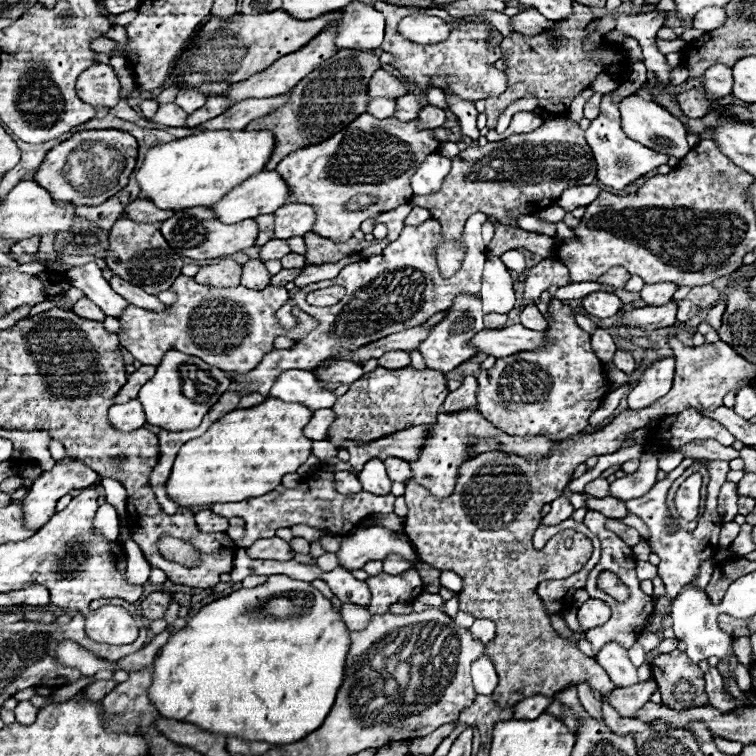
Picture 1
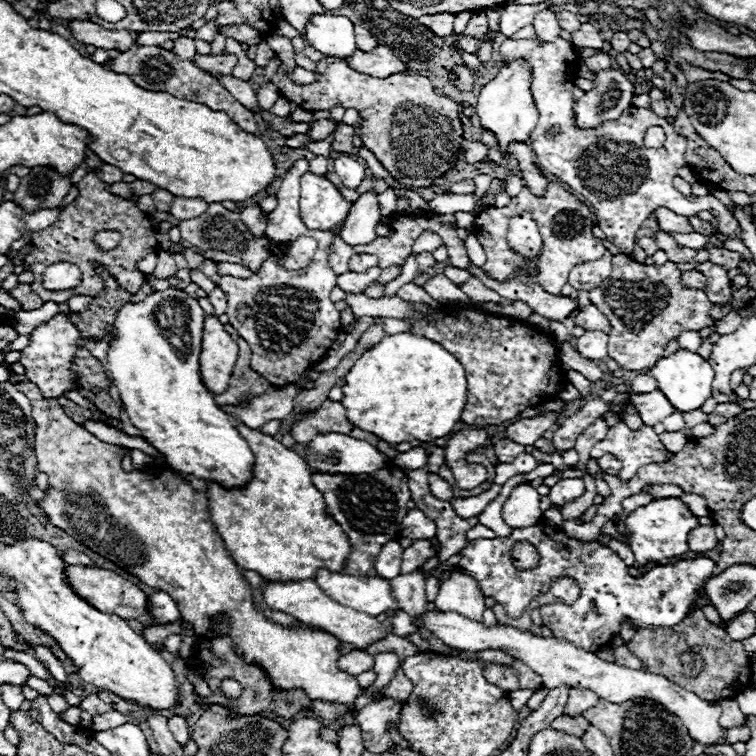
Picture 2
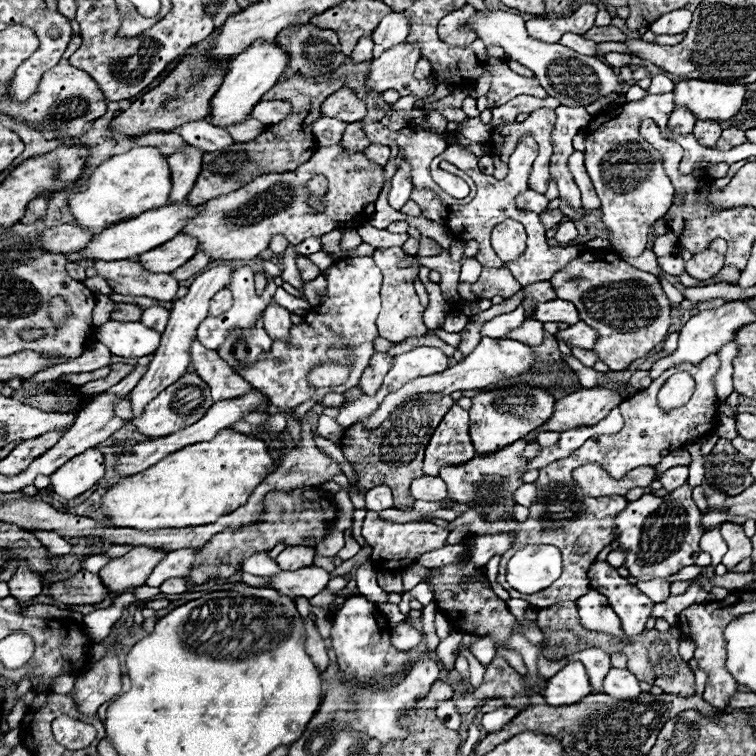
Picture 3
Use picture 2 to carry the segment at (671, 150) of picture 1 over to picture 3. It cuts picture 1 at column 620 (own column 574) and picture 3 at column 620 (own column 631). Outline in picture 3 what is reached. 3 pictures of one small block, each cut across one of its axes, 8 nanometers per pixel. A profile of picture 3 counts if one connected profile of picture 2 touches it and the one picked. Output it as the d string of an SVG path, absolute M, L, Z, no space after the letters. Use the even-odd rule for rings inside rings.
M496 10L496 12L488 12L488 14L478 12L476 16L472 16L468 20L468 26L476 30L476 36L480 40L484 40L486 46L500 44L504 48L504 52L508 54L508 58L518 60L520 64L530 68L534 72L534 76L540 80L542 88L550 96L558 98L560 104L590 106L592 102L596 102L600 98L612 98L608 106L622 104L622 98L626 98L624 84L614 74L612 66L602 62L598 56L584 56L584 54L578 54L562 44L546 44L546 42L534 40L524 32L524 22L526 20L522 16Z

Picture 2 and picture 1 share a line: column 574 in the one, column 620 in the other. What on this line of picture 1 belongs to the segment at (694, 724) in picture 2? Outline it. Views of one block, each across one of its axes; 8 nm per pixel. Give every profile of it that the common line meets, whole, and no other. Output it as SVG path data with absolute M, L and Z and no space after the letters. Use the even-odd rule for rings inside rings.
M608 642L596 656L596 662L608 672L610 680L618 688L626 688L638 682L636 666L630 662L626 648L616 642Z

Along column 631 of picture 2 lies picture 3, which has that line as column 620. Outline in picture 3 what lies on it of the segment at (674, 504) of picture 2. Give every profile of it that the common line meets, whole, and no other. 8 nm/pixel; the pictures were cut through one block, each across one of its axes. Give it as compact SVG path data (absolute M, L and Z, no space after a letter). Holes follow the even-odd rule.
M688 482L662 498L644 494L640 500L628 502L628 506L616 518L618 542L622 548L630 550L624 566L638 580L668 580L682 568L696 564L696 558L702 552L700 538L704 534L700 516L702 512L692 500L692 486Z

